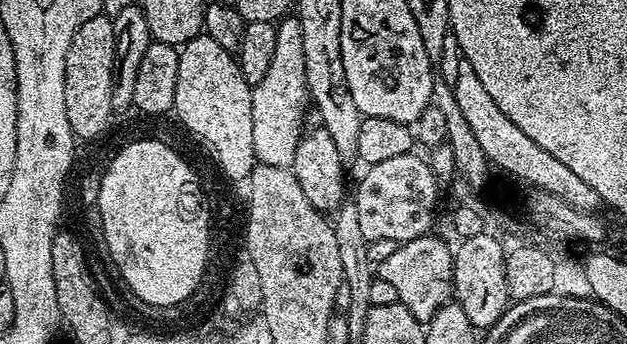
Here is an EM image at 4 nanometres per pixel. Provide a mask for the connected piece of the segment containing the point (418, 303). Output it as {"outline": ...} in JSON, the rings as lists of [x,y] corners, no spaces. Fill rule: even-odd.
{"outline":[[[437,234],[421,235],[407,243],[399,243],[396,253],[388,257],[388,261],[377,264],[377,278],[388,281],[399,293],[399,303],[403,303],[417,319],[429,321],[445,303],[455,298],[454,289],[454,251],[442,239],[437,239]]]}

